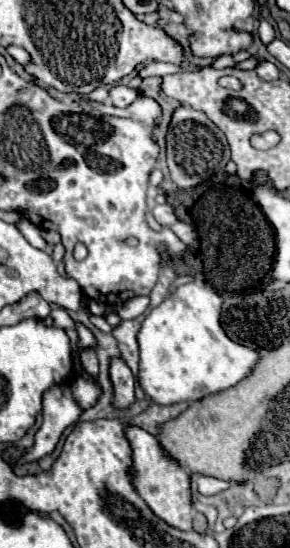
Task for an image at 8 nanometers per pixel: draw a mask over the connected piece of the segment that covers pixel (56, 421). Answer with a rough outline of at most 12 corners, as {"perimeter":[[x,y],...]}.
{"perimeter":[[70,386],[44,394],[44,422],[26,462],[54,452],[64,428],[80,408]]}

